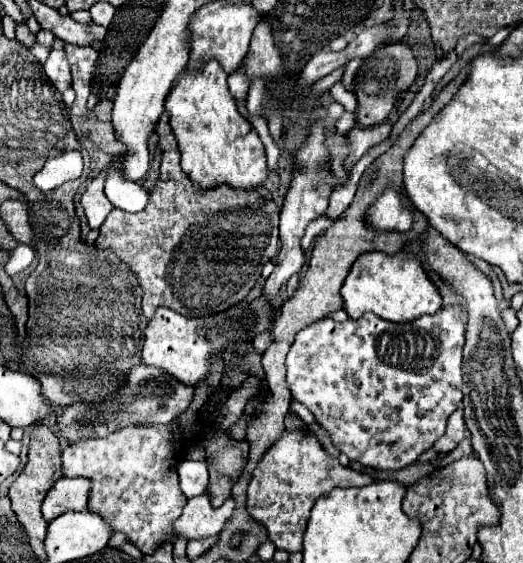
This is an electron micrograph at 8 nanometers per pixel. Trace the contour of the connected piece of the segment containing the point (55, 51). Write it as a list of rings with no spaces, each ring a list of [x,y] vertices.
[[[56,38],[54,48],[52,48],[52,52],[50,52],[50,56],[44,64],[44,70],[46,70],[46,76],[52,80],[52,84],[60,92],[64,92],[64,90],[70,88],[70,68],[68,68],[68,62],[66,62],[62,50],[60,50],[60,42],[62,40]]]

